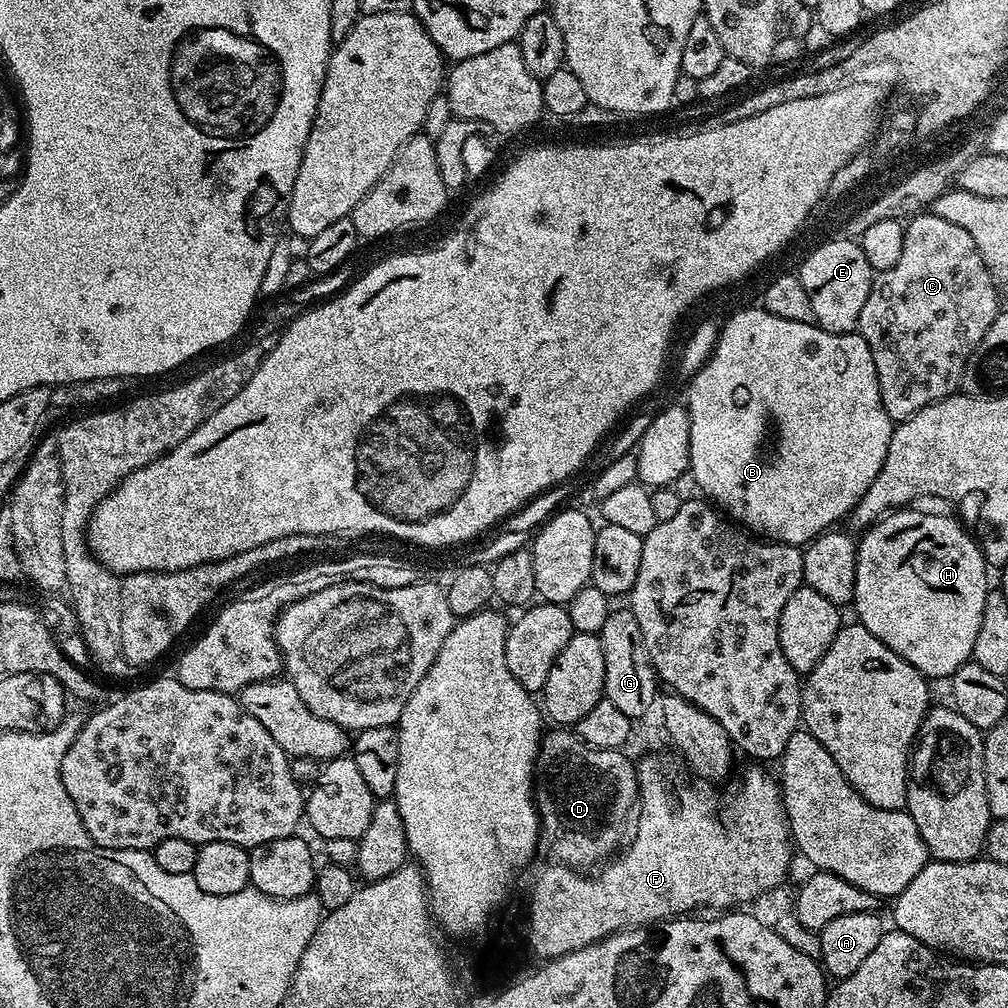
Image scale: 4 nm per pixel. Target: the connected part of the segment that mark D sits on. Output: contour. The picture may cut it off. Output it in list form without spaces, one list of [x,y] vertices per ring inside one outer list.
[[[572,730],[552,731],[556,732],[543,733],[534,769],[534,799],[542,836],[546,844],[548,840],[548,848],[559,863],[577,870],[592,870],[617,855],[625,843],[624,831],[627,828],[629,831],[634,809],[640,799],[638,768],[623,756],[623,751],[592,748],[581,742]]]

